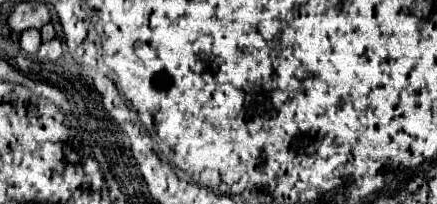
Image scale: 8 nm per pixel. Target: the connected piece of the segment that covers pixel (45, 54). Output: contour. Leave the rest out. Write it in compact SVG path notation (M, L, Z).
M55 38L55 40L49 40L49 42L41 44L41 48L37 52L37 58L41 62L49 62L49 60L61 58L61 54L63 54L63 44L61 44L61 40Z

